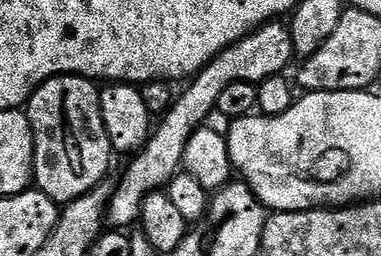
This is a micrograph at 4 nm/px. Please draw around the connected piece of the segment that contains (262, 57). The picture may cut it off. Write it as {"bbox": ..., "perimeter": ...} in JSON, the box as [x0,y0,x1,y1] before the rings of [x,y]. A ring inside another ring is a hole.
{"bbox":[106,21,294,229],"perimeter":[[[273,21],[265,23],[263,27],[257,31],[252,31],[245,37],[239,39],[234,45],[230,45],[224,51],[220,51],[212,58],[203,69],[192,76],[188,87],[184,92],[177,94],[172,100],[172,106],[168,108],[166,114],[155,124],[154,130],[148,137],[148,142],[131,156],[132,164],[124,171],[124,176],[120,179],[120,184],[115,184],[112,192],[112,200],[108,203],[106,219],[113,228],[128,229],[131,223],[135,224],[140,218],[140,210],[144,204],[144,198],[152,195],[155,191],[167,188],[174,176],[181,174],[184,165],[184,154],[186,153],[186,145],[190,145],[190,137],[194,137],[194,133],[200,127],[205,126],[209,122],[208,114],[216,111],[216,102],[222,93],[222,89],[226,89],[226,85],[234,85],[234,81],[246,81],[247,83],[260,83],[272,78],[275,75],[284,75],[288,70],[287,67],[294,63],[294,52],[292,50],[292,33],[287,26],[283,27],[283,22]]]}

